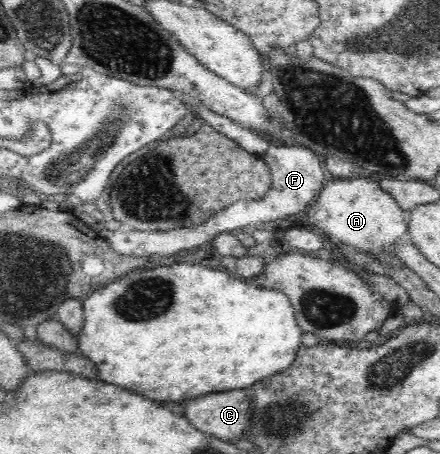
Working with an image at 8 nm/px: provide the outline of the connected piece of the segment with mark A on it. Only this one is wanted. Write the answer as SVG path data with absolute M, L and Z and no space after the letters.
M363 176L338 177L325 184L310 204L308 222L326 233L335 244L352 246L360 252L374 254L380 259L390 255L391 244L407 232L409 211L396 202L396 197L380 187L376 179Z

